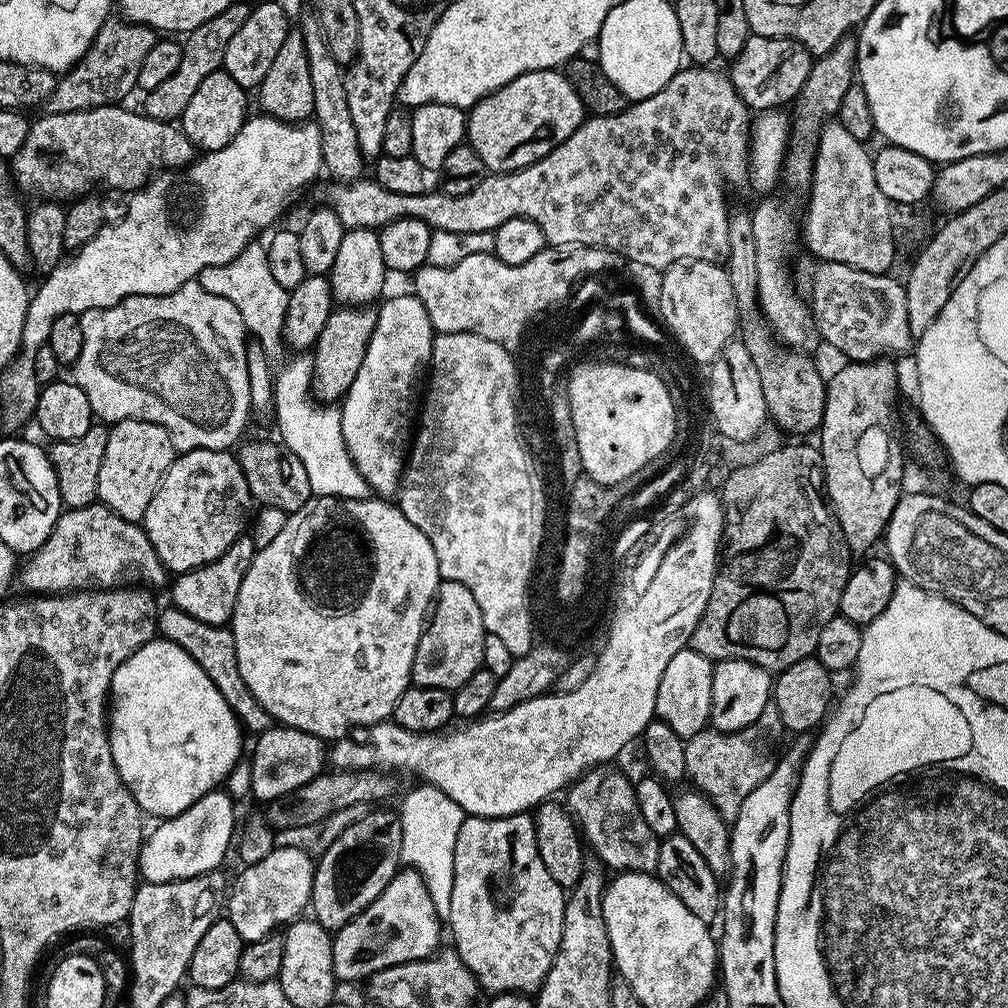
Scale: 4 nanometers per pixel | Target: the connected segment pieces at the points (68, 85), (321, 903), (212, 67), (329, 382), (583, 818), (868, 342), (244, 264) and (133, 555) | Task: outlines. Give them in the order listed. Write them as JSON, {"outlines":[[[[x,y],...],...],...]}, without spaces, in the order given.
{"outlines":[[[[109,18],[98,30],[90,50],[73,68],[69,68],[56,81],[54,94],[46,101],[48,112],[70,114],[78,110],[101,108],[116,104],[128,91],[133,91],[138,82],[138,70],[146,53],[155,46],[158,33],[145,24],[133,24],[123,18]]],[[[376,806],[368,811],[372,810],[365,816],[357,815],[342,834],[327,841],[328,849],[321,854],[320,860],[318,856],[315,861],[310,912],[329,930],[346,926],[346,922],[358,918],[358,914],[362,914],[362,910],[366,910],[366,906],[370,906],[370,902],[374,902],[374,898],[378,898],[401,871],[402,822],[399,811],[392,809],[391,812],[388,806]]],[[[234,2],[230,6],[226,6],[226,10],[222,10],[222,14],[214,14],[214,18],[210,18],[210,22],[202,22],[202,26],[187,33],[182,40],[184,49],[178,70],[174,70],[174,74],[171,78],[166,78],[166,82],[162,82],[162,86],[154,86],[154,90],[150,90],[143,97],[144,115],[155,120],[179,121],[180,115],[184,113],[186,106],[190,103],[191,96],[198,91],[198,85],[209,74],[223,69],[226,46],[230,46],[230,38],[234,38],[234,34],[238,34],[242,22],[246,22],[249,11],[249,5]]],[[[336,306],[322,326],[316,343],[311,349],[312,390],[321,401],[340,402],[348,395],[358,370],[362,370],[370,338],[374,338],[374,326],[378,326],[378,311],[372,306]]],[[[601,766],[585,772],[567,789],[566,807],[582,829],[587,847],[596,851],[599,863],[613,873],[646,872],[655,873],[658,866],[658,850],[661,837],[646,826],[638,811],[636,789],[633,781],[627,780],[616,766]]],[[[821,260],[808,272],[808,296],[806,292],[806,303],[812,310],[812,316],[816,319],[816,331],[819,339],[824,340],[832,348],[837,348],[840,352],[845,352],[847,359],[852,362],[863,362],[865,360],[879,360],[881,358],[897,358],[903,352],[911,353],[914,348],[914,337],[910,330],[910,318],[906,314],[906,290],[901,281],[896,281],[892,274],[870,274],[866,270],[858,270],[854,266],[846,266],[838,262],[830,262],[829,260]]],[[[263,243],[247,244],[230,262],[202,270],[198,282],[203,288],[210,290],[210,294],[218,294],[218,298],[226,298],[226,302],[234,302],[234,306],[238,306],[238,314],[242,314],[245,329],[259,341],[268,357],[276,358],[280,347],[283,349],[286,344],[284,319],[288,309],[289,289],[274,282],[274,274],[270,274],[268,265],[268,250]]],[[[99,502],[81,508],[70,508],[61,511],[54,530],[50,530],[50,538],[38,550],[27,557],[28,565],[18,572],[18,580],[28,594],[63,594],[97,588],[115,588],[120,585],[132,586],[139,582],[144,586],[152,584],[167,585],[170,573],[158,558],[150,538],[137,521],[127,520],[114,510]]]]}

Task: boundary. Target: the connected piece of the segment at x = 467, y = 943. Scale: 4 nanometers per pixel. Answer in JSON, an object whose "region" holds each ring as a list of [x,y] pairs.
{"region":[[[529,813],[498,818],[465,815],[458,842],[454,842],[454,890],[450,890],[446,928],[452,931],[451,943],[483,991],[539,993],[558,954],[565,899],[565,889],[550,878],[542,854],[538,854],[536,821]]]}

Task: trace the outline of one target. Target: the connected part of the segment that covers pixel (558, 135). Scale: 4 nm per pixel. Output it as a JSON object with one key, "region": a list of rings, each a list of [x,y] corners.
{"region":[[[543,68],[540,72],[527,72],[514,82],[506,82],[498,90],[494,90],[486,98],[482,98],[467,113],[466,116],[466,140],[474,150],[478,150],[478,158],[486,162],[489,173],[499,174],[501,172],[517,172],[550,154],[586,118],[584,104],[578,98],[576,88],[568,80],[563,71]]]}

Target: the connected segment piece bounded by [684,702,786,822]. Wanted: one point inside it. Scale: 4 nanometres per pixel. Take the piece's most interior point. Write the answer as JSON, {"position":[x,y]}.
{"position":[724,766]}

